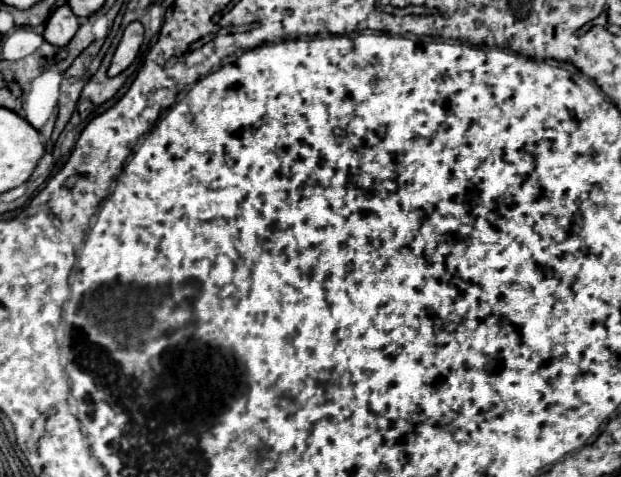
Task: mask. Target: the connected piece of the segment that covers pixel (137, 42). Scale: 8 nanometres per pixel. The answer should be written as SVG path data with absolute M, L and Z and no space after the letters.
M131 22L125 32L123 32L123 38L115 50L115 56L111 60L111 66L107 70L109 76L117 76L121 74L137 56L139 48L141 48L141 42L143 42L143 24L141 22Z

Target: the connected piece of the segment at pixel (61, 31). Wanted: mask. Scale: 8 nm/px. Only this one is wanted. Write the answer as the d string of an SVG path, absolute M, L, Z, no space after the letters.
M65 4L65 6L55 8L53 14L49 16L43 38L53 46L65 46L75 36L77 28L79 28L79 20L71 12L71 8Z

